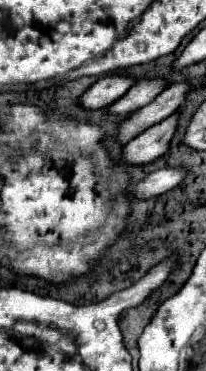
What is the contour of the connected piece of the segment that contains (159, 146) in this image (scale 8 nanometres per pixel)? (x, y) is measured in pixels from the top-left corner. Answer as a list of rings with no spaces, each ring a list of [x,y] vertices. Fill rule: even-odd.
[[[178,113],[148,127],[144,133],[134,137],[124,147],[124,159],[128,163],[138,165],[138,163],[150,163],[152,159],[164,155],[170,147],[174,133],[176,133],[176,125],[178,125]]]

